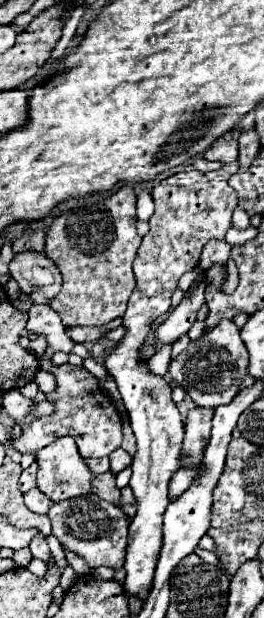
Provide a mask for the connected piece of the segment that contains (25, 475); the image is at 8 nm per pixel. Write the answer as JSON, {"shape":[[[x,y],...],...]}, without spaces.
{"shape":[[[35,463],[21,473],[21,477],[19,477],[19,491],[21,493],[27,493],[29,489],[35,487],[35,473],[37,473],[37,465]]]}

